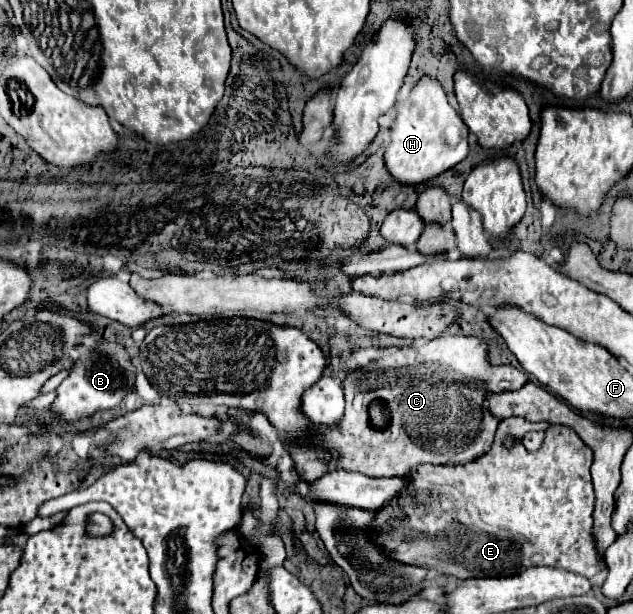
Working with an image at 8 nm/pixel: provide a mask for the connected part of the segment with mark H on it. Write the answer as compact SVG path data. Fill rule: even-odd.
M424 77L408 95L408 99L404 103L398 105L398 115L396 115L396 123L392 127L392 139L390 145L384 153L384 163L386 169L390 173L390 177L400 183L400 185L422 185L434 177L438 177L440 173L452 169L454 165L458 165L460 161L464 161L468 157L468 127L462 123L462 119L456 115L454 107L448 101L448 95L444 93L442 85L436 79L428 79Z

